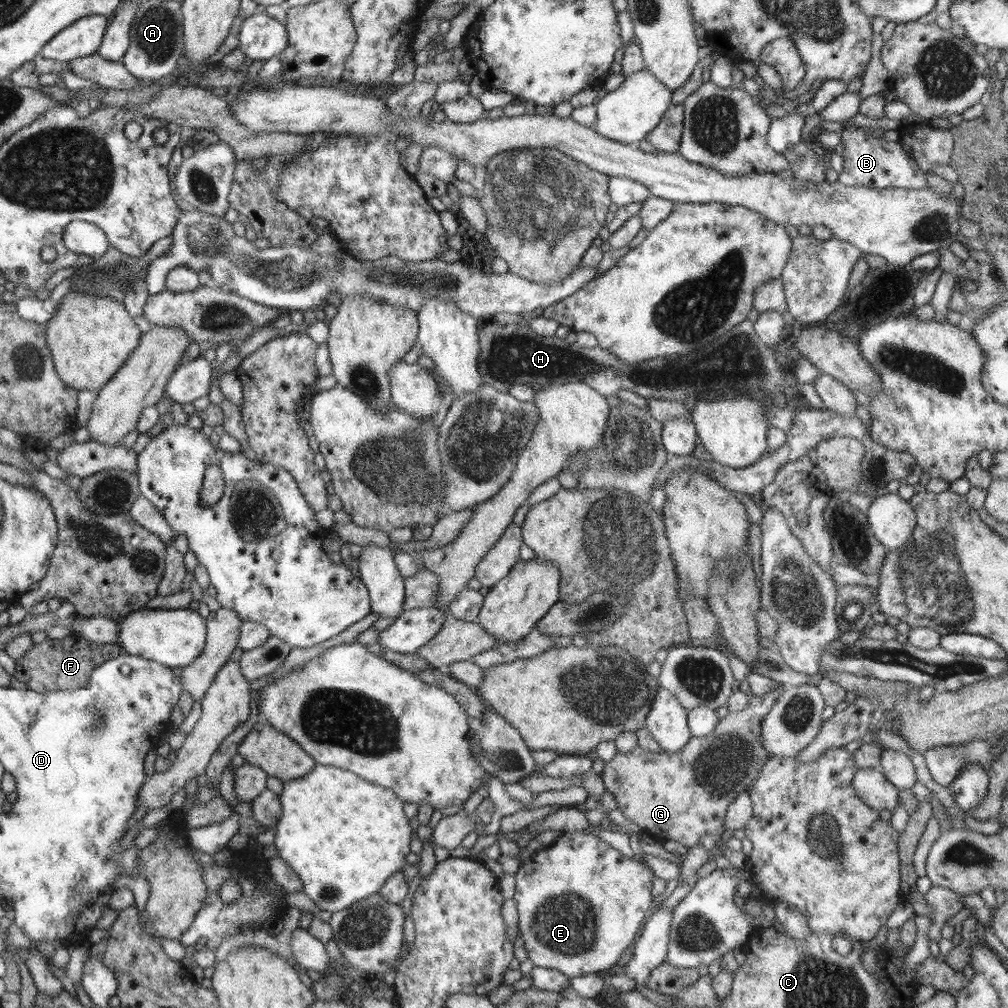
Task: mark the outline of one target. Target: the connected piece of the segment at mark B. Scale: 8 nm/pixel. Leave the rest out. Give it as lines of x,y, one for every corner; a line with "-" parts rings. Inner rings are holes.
846,122
840,132
844,144
844,170
838,181
848,186
865,186
871,189
922,190
927,188
926,174
897,141
875,138
862,128

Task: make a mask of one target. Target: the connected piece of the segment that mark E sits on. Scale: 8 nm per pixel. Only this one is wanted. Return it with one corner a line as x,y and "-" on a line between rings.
592,831
563,833
556,842
542,847
540,851
538,850
530,857
522,860
516,873
516,890
513,899
516,900
516,907
518,907
518,917
520,917
518,918
518,929
522,934
525,948
528,951
527,958
532,960
534,966
558,970
571,980
591,973
607,972
612,966
622,963
631,950
632,944
636,942
636,934
640,932
640,926
642,926
642,921
644,922
645,920
645,914
651,909
651,892
654,879
653,873
648,868
640,866
635,859
626,858
618,850
612,848
610,844
603,842

